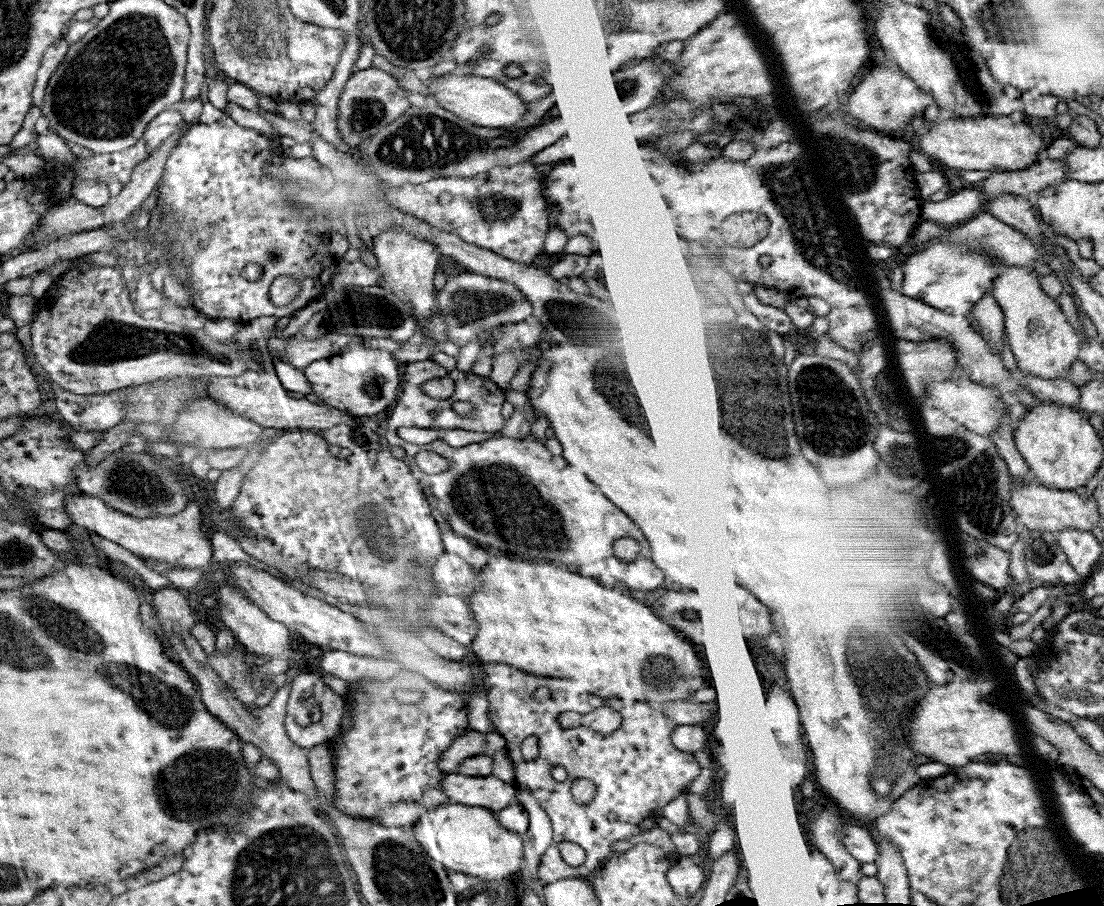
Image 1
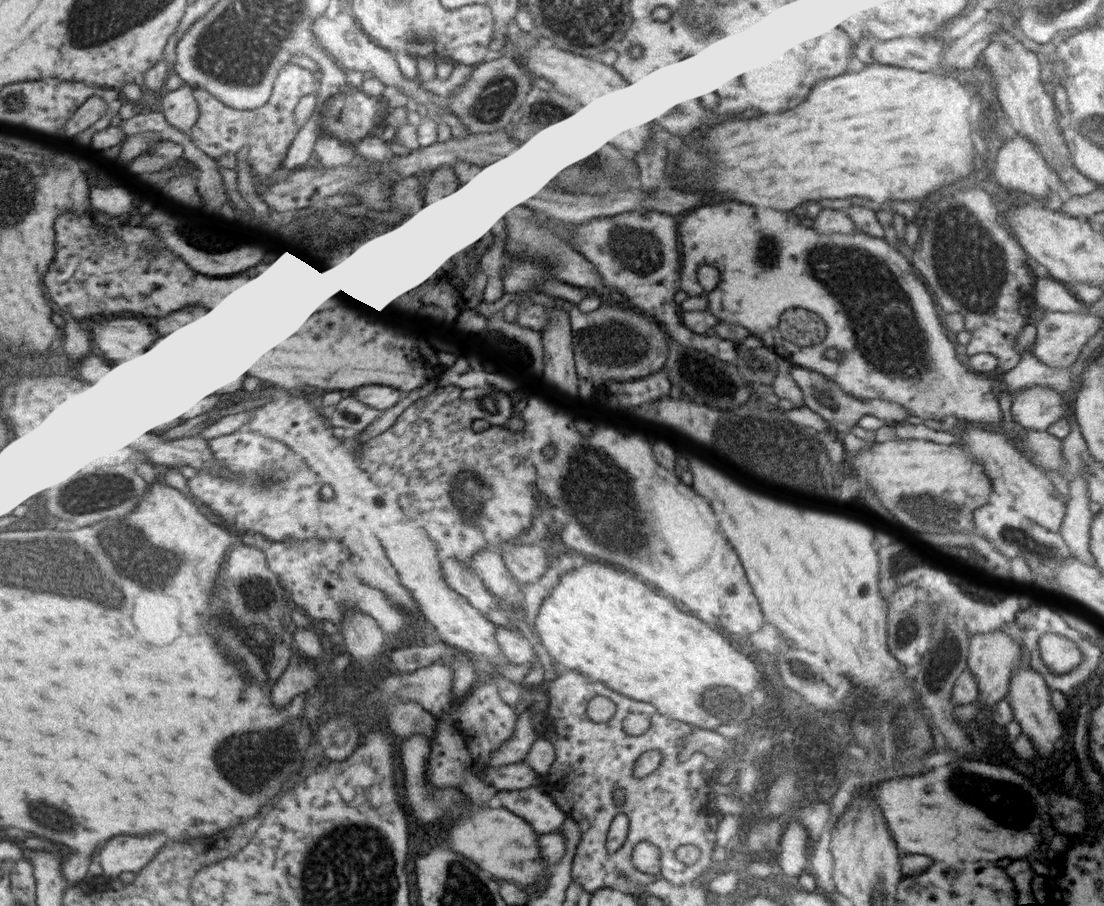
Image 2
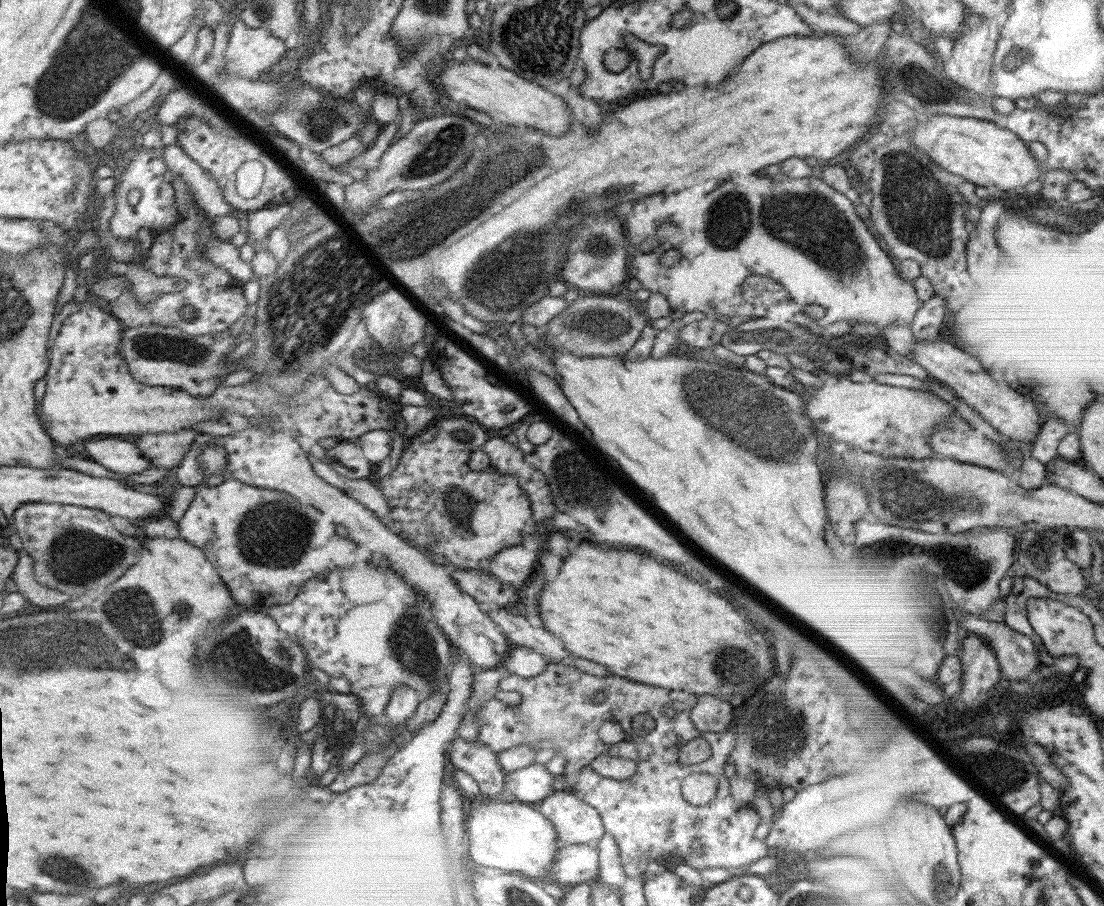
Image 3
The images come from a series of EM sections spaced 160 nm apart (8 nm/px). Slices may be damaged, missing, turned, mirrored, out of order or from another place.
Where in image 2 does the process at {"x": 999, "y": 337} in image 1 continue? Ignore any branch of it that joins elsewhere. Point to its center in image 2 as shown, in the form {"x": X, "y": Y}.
{"x": 1074, "y": 529}

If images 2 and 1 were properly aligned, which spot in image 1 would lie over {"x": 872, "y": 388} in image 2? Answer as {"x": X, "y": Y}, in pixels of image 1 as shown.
{"x": 818, "y": 273}

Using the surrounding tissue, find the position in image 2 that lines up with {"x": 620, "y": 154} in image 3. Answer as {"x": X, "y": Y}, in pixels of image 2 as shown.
{"x": 669, "y": 159}

